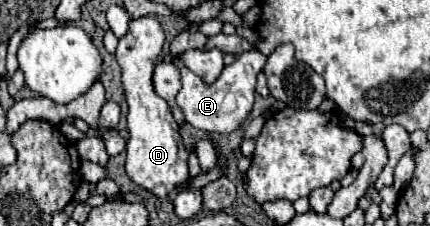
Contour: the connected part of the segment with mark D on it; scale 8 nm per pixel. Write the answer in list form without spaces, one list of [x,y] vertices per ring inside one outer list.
[[[154,17],[132,19],[126,37],[118,41],[116,59],[122,67],[122,83],[128,101],[128,131],[130,139],[126,143],[126,175],[150,191],[152,195],[164,199],[170,191],[180,189],[188,181],[188,151],[182,145],[178,123],[172,117],[168,103],[154,93],[152,71],[158,53],[164,45],[164,31]]]

